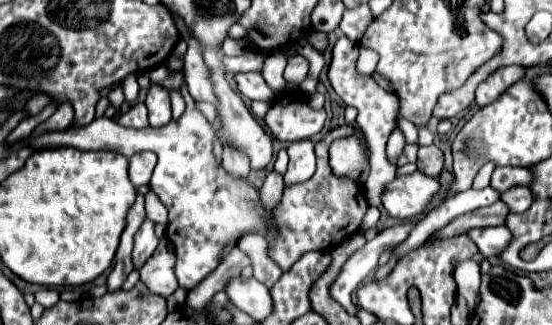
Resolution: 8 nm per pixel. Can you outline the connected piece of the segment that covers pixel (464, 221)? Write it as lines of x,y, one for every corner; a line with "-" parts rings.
497,201
489,207
481,207
481,209
475,209
475,211
467,213
467,215
457,217
453,223
449,223
441,231
437,231
433,237
453,237
453,235
461,235
461,233
465,233
467,229
473,229
473,227
503,225
507,213
509,213
507,205
503,201

